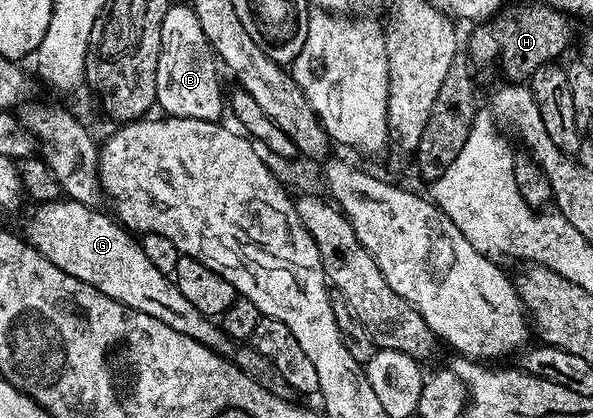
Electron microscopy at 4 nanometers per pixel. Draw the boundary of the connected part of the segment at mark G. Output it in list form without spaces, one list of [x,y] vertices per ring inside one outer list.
[[[65,197],[52,203],[37,204],[33,209],[35,211],[26,219],[24,238],[40,254],[48,257],[56,269],[64,269],[64,273],[100,289],[100,293],[140,313],[148,313],[148,317],[156,317],[156,321],[164,321],[168,329],[176,329],[176,333],[184,333],[184,337],[192,337],[220,355],[232,356],[236,366],[254,375],[273,395],[284,397],[289,394],[282,375],[271,368],[268,360],[249,345],[236,346],[235,340],[229,339],[217,322],[210,323],[209,317],[198,308],[201,306],[184,297],[173,278],[160,273],[160,269],[148,261],[141,242],[117,218],[106,216],[105,210],[80,205],[75,199]]]

